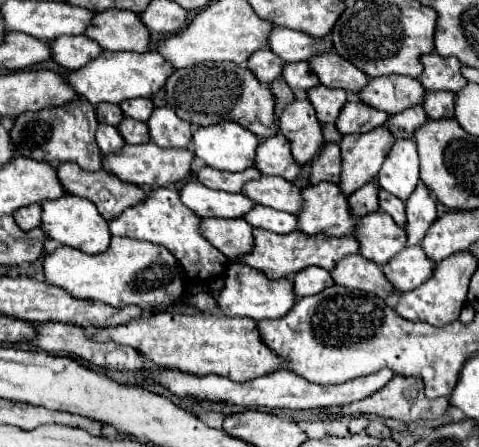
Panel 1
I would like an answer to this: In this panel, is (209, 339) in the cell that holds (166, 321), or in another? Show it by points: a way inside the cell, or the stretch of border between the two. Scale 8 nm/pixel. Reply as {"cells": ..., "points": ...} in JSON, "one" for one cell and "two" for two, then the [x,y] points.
{"cells":"one","points":[[175,326]]}

